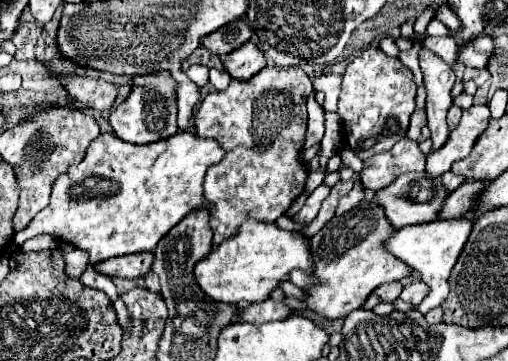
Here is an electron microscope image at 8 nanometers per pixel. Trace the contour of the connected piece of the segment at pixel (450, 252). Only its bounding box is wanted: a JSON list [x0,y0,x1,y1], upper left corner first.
[386,220,474,314]

